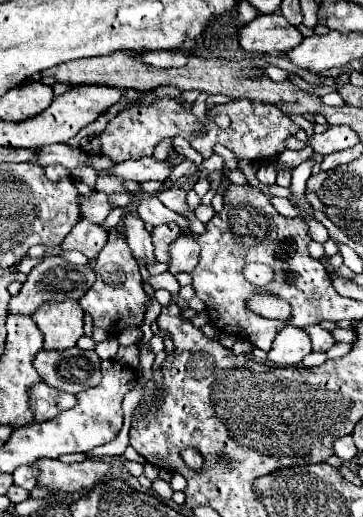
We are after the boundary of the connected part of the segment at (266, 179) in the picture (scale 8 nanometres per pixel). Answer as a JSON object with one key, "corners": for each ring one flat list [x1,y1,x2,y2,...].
{"corners":[[270,164,270,166,262,166,262,168,256,172,256,176,258,176,258,180,264,182,264,184,276,184,276,170,274,170,272,164]]}

